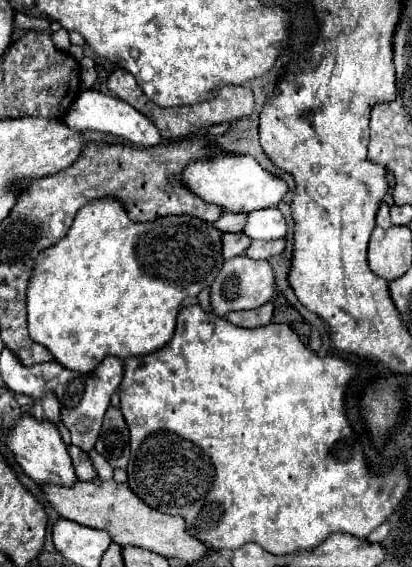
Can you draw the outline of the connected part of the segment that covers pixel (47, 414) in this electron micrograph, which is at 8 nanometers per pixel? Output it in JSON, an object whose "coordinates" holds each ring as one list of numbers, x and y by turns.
{"coordinates":[[53,392,35,398,35,400,33,400,31,414,33,414,35,418,39,418,39,420,41,420,41,418,47,418,47,420,51,420,51,422,57,424,57,422,61,420,61,414,59,414,59,402,57,402,57,398,53,396]]}

